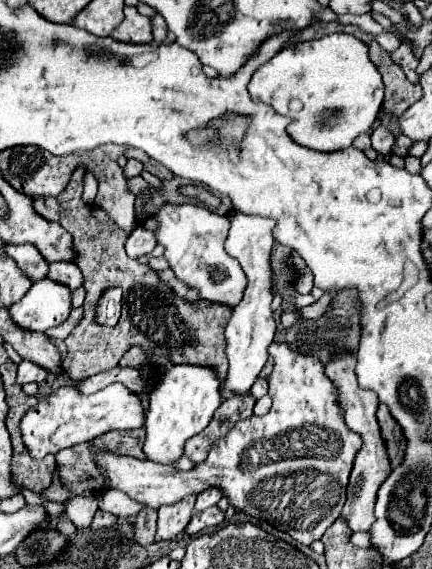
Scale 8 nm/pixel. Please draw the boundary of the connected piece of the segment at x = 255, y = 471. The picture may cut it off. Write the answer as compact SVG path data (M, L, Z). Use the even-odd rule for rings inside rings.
M276 341L270 345L268 353L274 359L274 371L268 377L272 409L264 417L252 415L250 419L238 421L224 437L212 443L206 461L196 465L192 471L180 471L172 465L138 461L134 457L120 457L108 451L100 451L96 459L112 489L124 491L134 501L158 509L162 505L174 505L186 495L198 495L210 487L218 487L234 509L268 521L278 529L284 527L284 533L302 545L312 545L318 541L342 513L346 503L348 475L352 471L352 463L358 447L362 445L362 439L358 433L352 433L346 427L342 419L342 407L338 405L336 387L326 377L324 365L318 361L318 357L294 353L294 349Z

